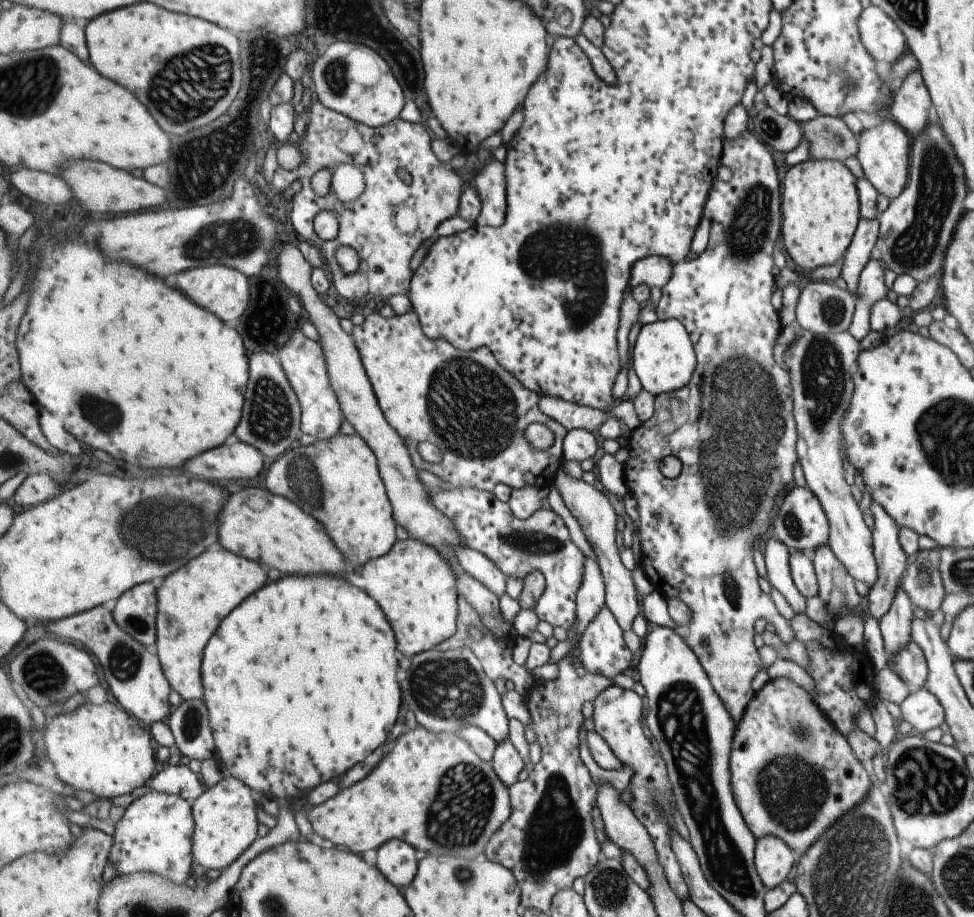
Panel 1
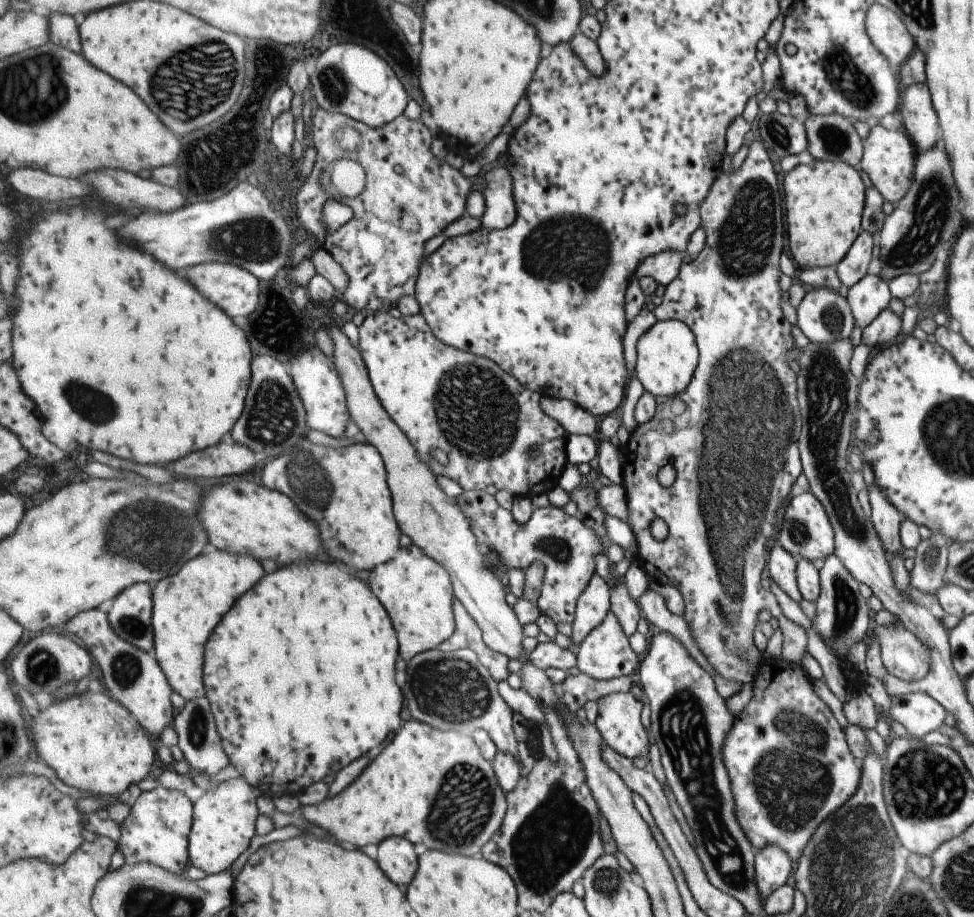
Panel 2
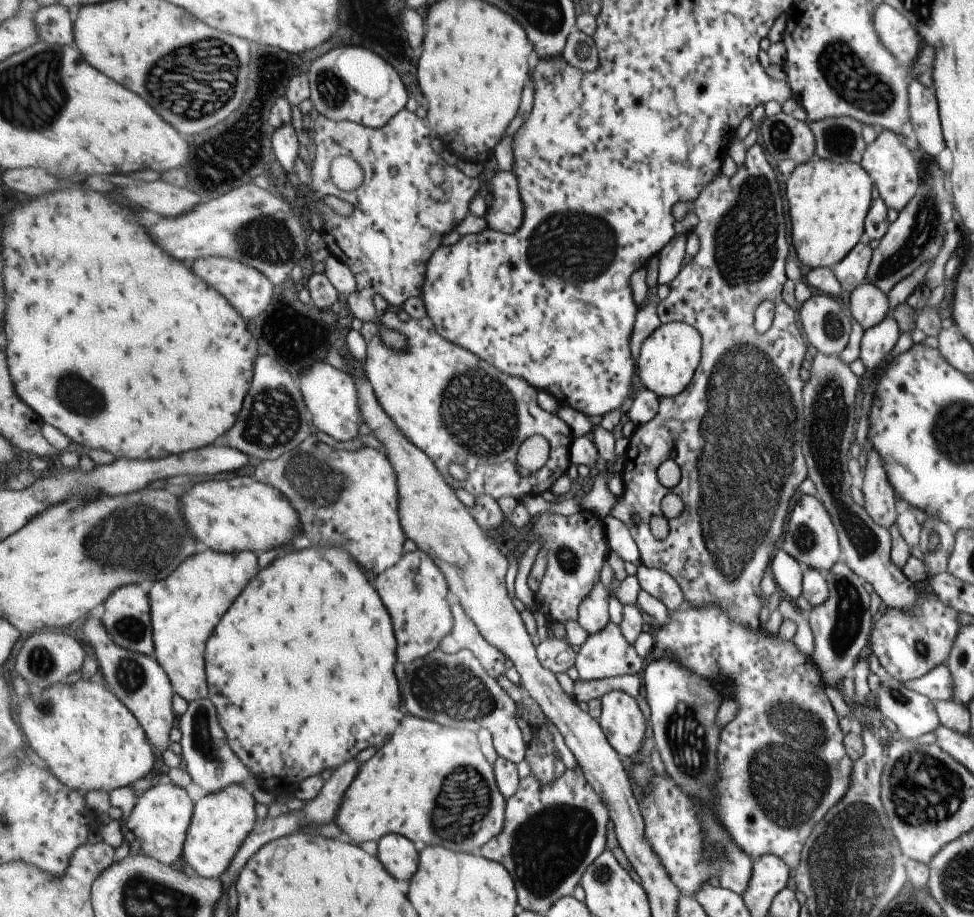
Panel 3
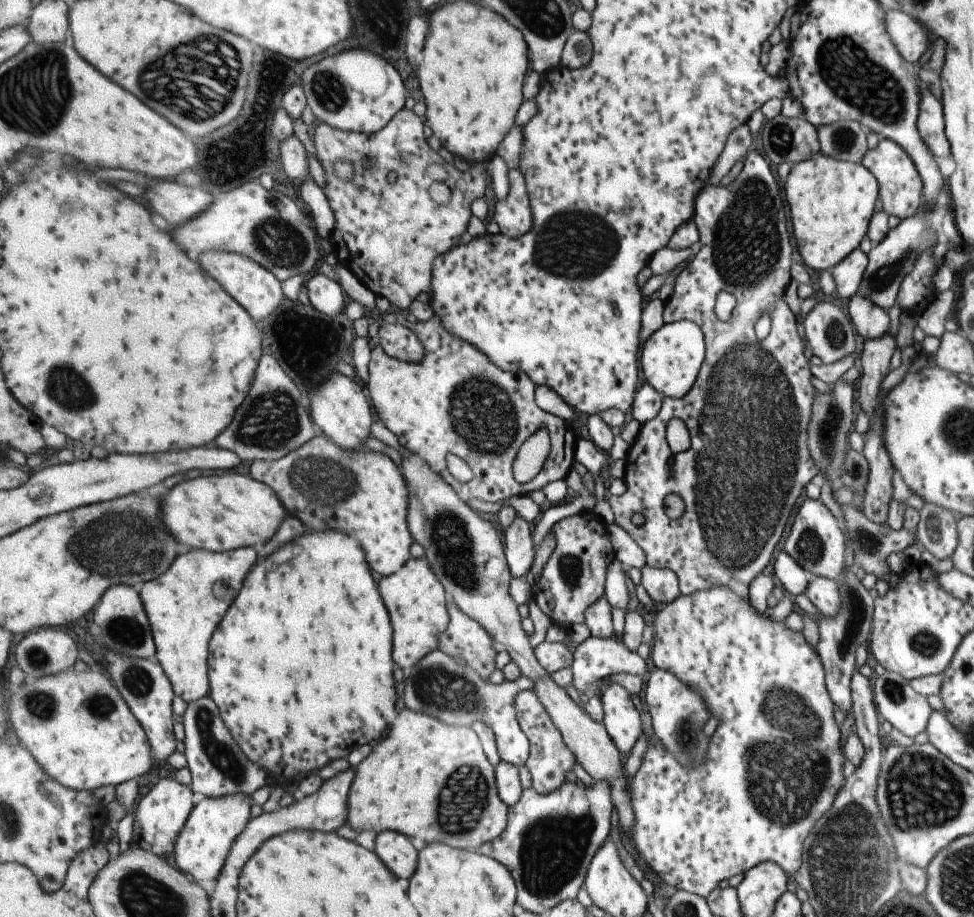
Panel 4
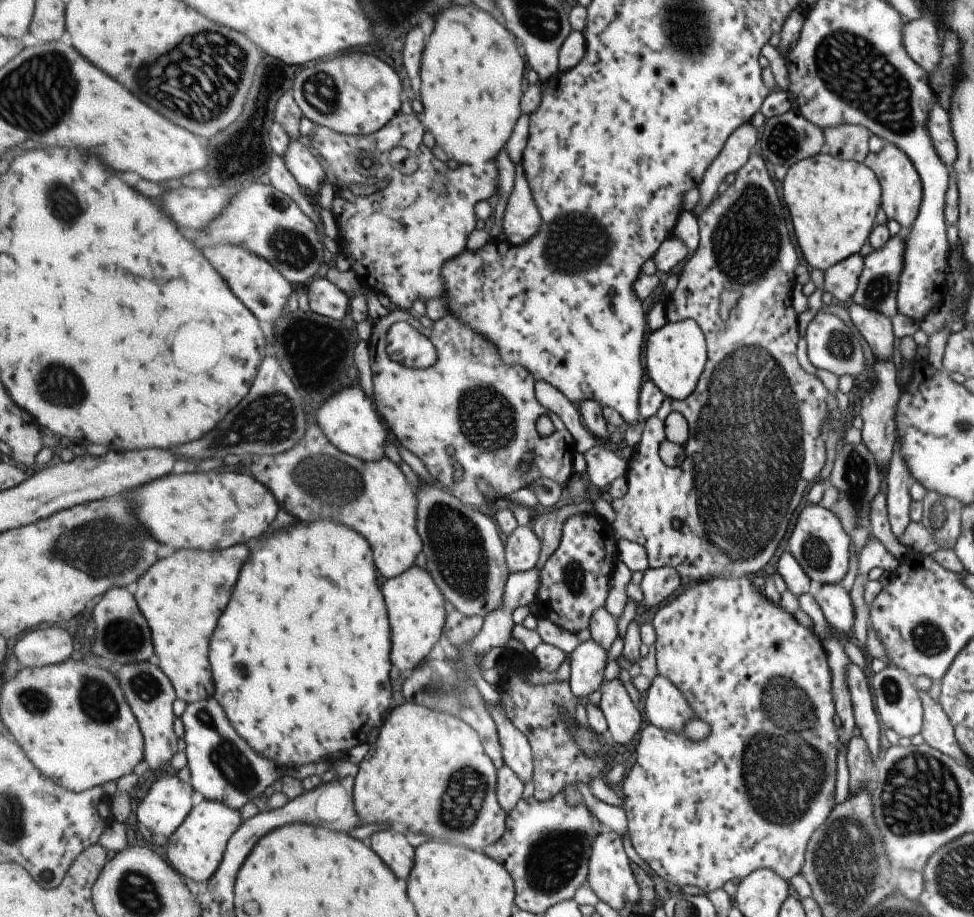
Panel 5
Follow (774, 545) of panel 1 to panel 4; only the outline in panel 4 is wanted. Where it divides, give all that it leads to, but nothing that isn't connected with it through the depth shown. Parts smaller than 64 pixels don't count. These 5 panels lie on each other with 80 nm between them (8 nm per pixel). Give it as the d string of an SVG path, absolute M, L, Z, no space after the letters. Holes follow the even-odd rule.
M782 551L773 560L773 576L781 583L784 593L791 598L804 592L811 574Z

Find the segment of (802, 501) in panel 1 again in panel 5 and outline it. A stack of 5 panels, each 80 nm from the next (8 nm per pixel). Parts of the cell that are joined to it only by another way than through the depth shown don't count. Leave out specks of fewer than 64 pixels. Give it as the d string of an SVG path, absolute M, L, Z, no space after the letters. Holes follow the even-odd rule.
M807 502L795 520L795 526L787 538L787 550L803 569L803 572L819 584L839 583L847 572L849 540L839 519L832 510Z

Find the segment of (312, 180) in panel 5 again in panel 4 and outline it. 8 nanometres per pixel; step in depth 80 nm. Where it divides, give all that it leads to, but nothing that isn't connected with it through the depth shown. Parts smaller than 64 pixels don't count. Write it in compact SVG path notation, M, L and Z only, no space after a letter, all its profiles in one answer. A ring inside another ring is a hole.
M295 135L282 140L279 144L280 160L288 178L304 180L309 176L309 158L303 142Z

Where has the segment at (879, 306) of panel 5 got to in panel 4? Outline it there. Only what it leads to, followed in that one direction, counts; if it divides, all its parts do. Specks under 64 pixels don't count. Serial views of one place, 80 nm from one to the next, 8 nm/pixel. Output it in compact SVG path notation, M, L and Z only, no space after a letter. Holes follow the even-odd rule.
M921 190L921 202L918 207L907 218L899 219L894 228L890 228L881 242L872 244L867 253L867 266L865 267L861 282L859 283L856 294L867 298L871 302L877 303L883 307L886 312L888 308L896 301L896 294L905 275L911 272L916 263L916 257L923 251L931 249L939 241L939 234L935 230L935 214L937 202L932 205L926 205L923 202Z

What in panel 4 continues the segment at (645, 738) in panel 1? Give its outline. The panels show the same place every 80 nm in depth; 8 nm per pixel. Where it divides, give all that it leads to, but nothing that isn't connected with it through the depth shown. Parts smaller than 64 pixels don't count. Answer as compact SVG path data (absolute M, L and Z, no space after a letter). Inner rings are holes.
M617 683L609 685L600 694L605 711L603 724L624 757L635 748L639 736L643 734L641 712L635 708L631 695L624 686Z

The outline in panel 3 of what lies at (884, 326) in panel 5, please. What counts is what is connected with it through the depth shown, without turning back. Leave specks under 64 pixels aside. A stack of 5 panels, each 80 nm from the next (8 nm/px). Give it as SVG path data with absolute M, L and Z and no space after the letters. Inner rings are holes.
M861 284L849 294L847 312L863 332L879 324L887 314L887 296L873 284Z

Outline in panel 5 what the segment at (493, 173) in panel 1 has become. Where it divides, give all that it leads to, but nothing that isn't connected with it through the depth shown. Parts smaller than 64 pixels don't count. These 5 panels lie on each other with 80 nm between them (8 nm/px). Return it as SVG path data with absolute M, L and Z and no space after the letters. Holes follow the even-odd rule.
M515 166L513 190L508 198L503 217L503 232L507 240L521 245L538 235L543 219L534 199L525 169Z

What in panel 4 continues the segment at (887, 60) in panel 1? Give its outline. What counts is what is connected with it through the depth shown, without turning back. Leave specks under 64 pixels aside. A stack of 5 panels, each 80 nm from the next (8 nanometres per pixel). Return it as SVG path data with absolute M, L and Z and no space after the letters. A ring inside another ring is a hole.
M885 10L885 30L889 32L889 38L897 52L907 62L917 62L921 54L927 48L929 36L925 28L921 28L915 20L911 20L907 14L897 10Z

